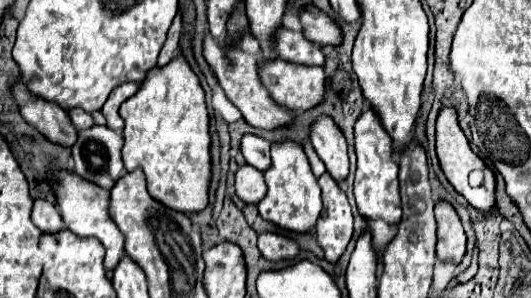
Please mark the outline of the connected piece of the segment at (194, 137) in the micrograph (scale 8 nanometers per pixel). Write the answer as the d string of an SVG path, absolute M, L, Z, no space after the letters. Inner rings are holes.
M177 53L165 67L153 67L139 85L139 91L129 97L119 111L125 119L125 169L133 171L135 167L141 167L151 197L169 209L187 215L205 209L211 181L209 115L205 91L187 59Z

